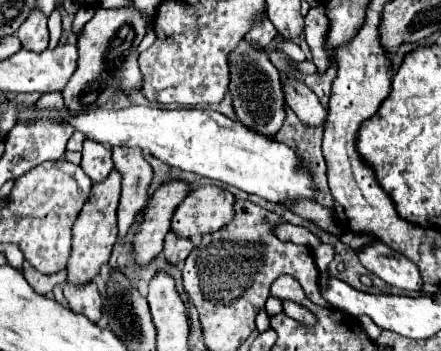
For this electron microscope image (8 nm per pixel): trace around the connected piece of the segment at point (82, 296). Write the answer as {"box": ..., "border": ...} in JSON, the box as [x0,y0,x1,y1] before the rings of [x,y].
{"box":[62,282,102,322],"border":[[[70,282],[62,284],[64,298],[68,302],[68,308],[76,314],[84,314],[92,322],[98,322],[102,316],[102,298],[98,294],[98,288],[94,282],[88,282],[84,286],[76,286]]]}

